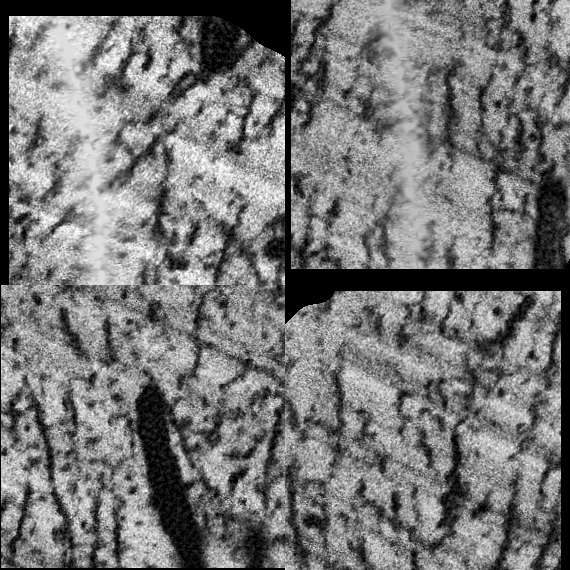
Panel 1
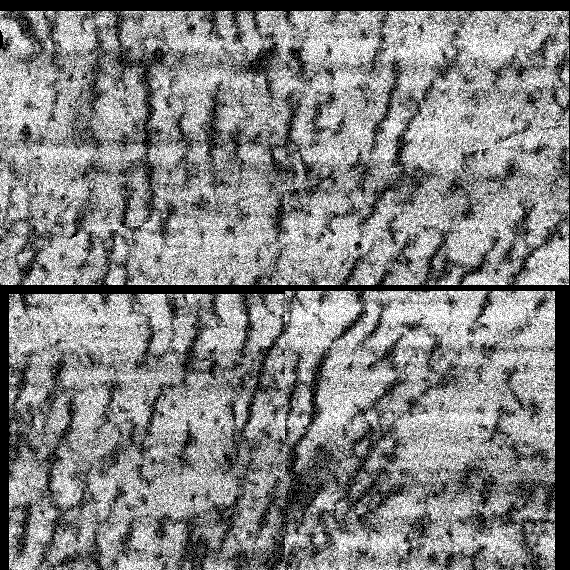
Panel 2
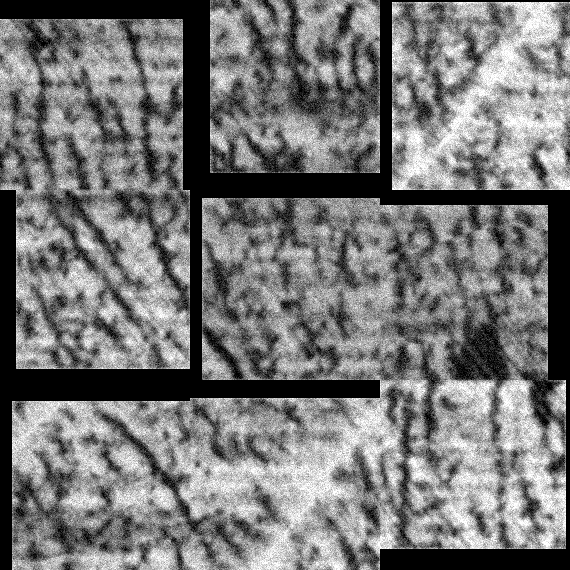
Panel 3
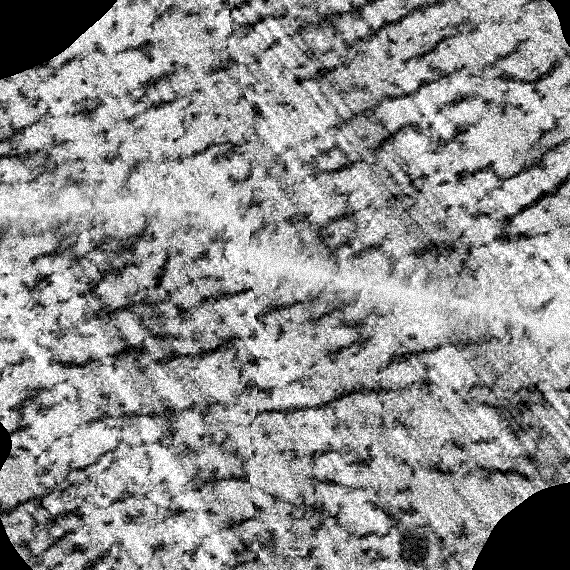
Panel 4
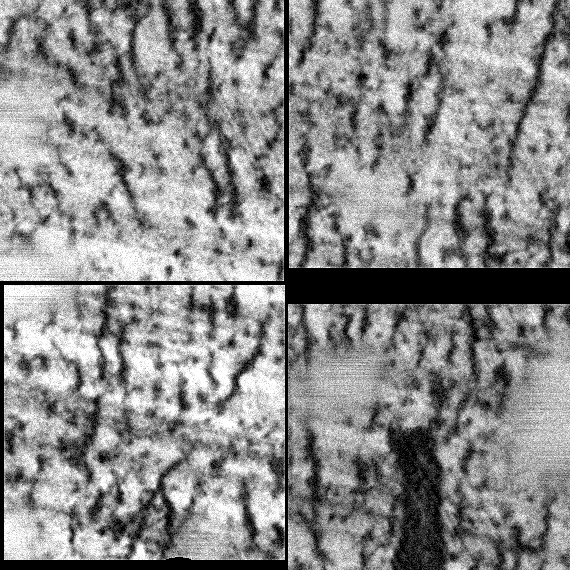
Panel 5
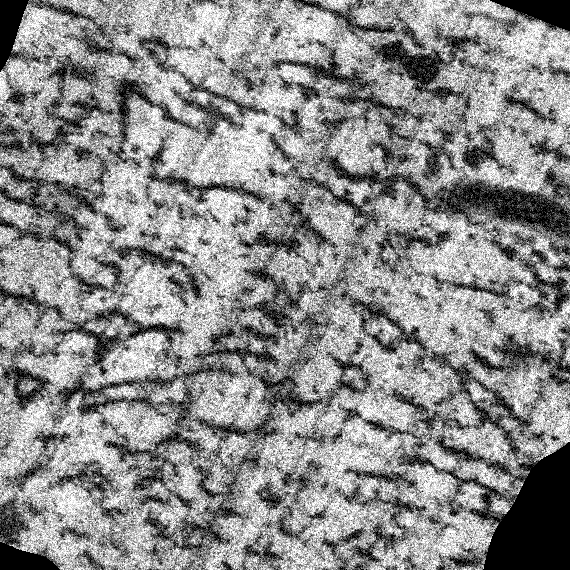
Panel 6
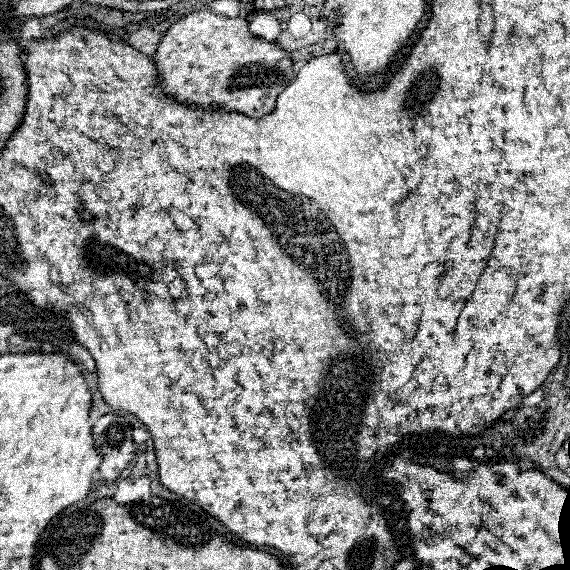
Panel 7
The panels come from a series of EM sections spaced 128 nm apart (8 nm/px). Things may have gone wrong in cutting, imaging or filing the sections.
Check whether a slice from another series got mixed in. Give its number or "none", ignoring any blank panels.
7

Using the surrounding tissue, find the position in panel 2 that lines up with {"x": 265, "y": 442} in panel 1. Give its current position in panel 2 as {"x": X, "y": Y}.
{"x": 230, "y": 442}

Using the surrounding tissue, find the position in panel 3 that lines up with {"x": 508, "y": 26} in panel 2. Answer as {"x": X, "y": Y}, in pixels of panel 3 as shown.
{"x": 67, "y": 210}

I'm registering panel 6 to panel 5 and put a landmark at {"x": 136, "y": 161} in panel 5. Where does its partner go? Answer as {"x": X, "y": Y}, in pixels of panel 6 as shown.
{"x": 133, "y": 397}

